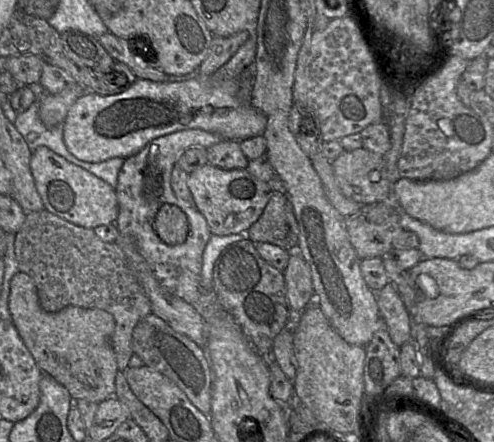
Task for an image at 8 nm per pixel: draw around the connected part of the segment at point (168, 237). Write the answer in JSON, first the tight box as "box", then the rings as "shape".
{"box":[155,204,189,245],"shape":[[[164,204],[157,212],[155,231],[167,245],[183,243],[189,232],[186,214],[175,205]]]}

